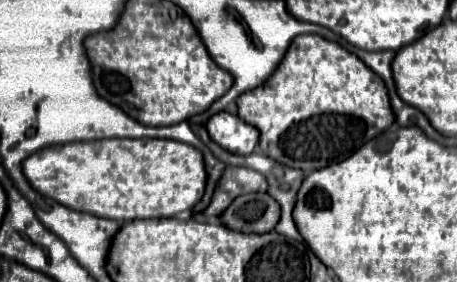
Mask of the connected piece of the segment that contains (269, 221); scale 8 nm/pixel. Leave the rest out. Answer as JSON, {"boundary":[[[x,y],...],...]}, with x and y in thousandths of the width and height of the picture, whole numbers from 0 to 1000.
{"boundary":[[[530,688],[512,702],[508,730],[499,730],[495,752],[486,752],[481,787],[516,823],[538,830],[573,830],[600,816],[600,801],[613,780],[613,730],[608,716],[582,688]]]}

